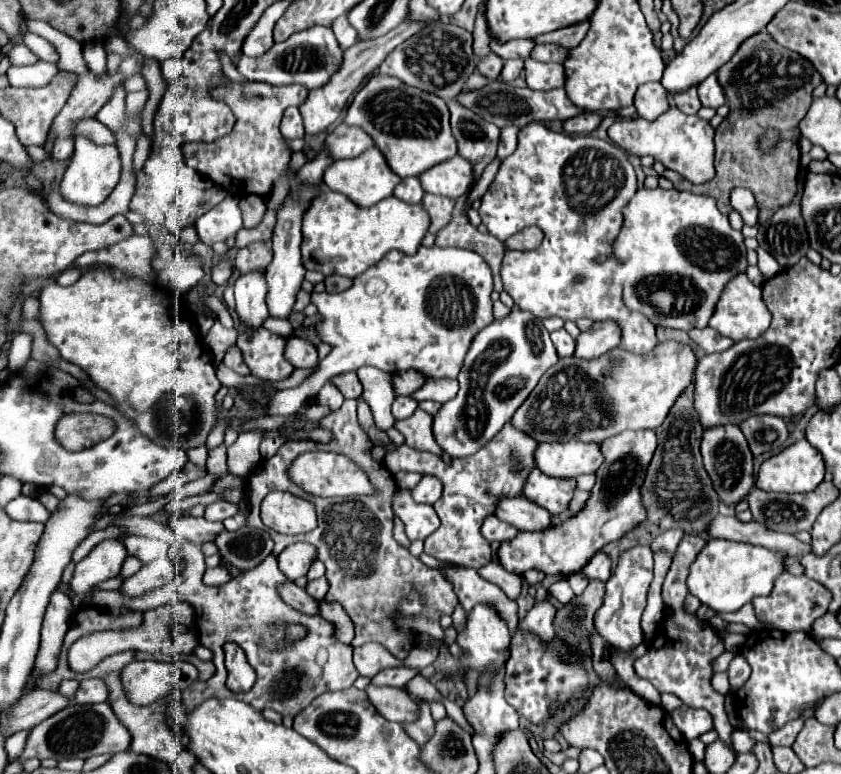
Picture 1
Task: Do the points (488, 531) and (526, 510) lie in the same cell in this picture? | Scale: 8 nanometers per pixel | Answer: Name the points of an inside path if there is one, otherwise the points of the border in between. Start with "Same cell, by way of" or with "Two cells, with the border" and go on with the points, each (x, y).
Two cells, with the border (494, 514), (500, 521), (504, 521), (504, 523), (509, 523), (510, 525), (513, 525), (514, 527), (516, 527), (516, 529), (519, 529), (519, 531)

